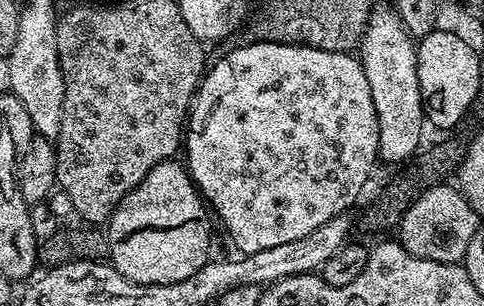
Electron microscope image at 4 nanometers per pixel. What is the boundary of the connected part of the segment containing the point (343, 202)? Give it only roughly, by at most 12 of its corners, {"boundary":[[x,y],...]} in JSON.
{"boundary":[[240,44],[183,154],[241,254],[357,202],[360,57]]}

